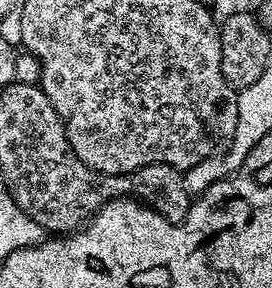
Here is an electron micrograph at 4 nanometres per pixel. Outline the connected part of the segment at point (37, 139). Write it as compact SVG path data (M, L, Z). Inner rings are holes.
M57 117L56 123L32 123L32 141L20 143L20 163L24 177L30 183L30 205L40 213L36 223L44 229L44 223L62 223L58 235L73 233L85 226L102 205L116 197L133 194L135 178L130 175L107 175L92 171L72 151L66 128Z

